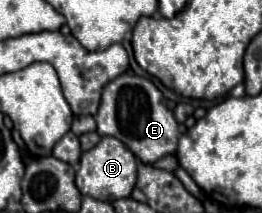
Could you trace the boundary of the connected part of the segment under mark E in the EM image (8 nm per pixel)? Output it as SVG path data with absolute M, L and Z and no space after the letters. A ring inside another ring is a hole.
M120 74L112 82L108 82L102 90L102 102L94 118L100 136L118 138L144 164L152 164L176 152L180 136L178 122L174 120L174 114L164 106L160 90L148 78L136 74Z

